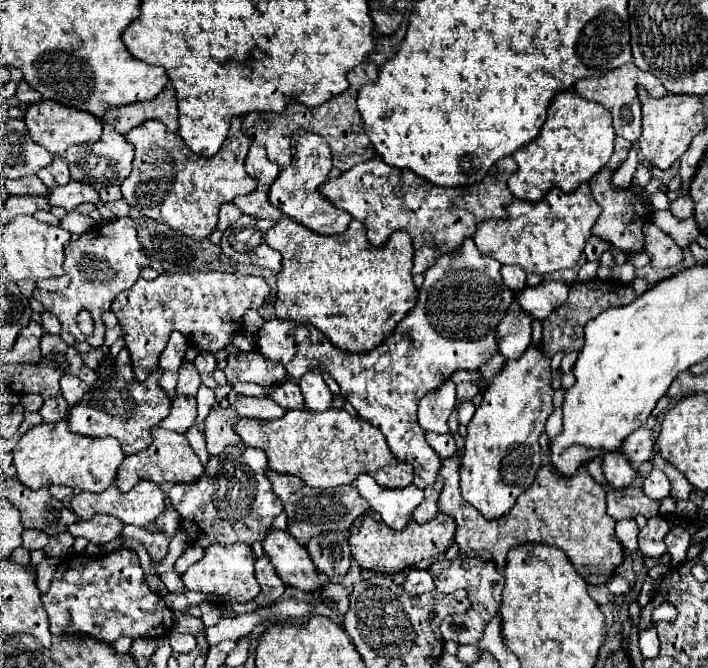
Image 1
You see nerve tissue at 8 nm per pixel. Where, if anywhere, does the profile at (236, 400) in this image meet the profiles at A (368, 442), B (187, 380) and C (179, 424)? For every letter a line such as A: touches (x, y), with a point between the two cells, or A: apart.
A: touches (263, 419)
B: apart
C: apart

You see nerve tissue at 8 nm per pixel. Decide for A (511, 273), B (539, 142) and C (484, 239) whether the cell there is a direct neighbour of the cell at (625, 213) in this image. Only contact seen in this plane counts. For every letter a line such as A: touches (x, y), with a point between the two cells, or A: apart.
A: apart
B: touches (606, 163)
C: touches (597, 203)

